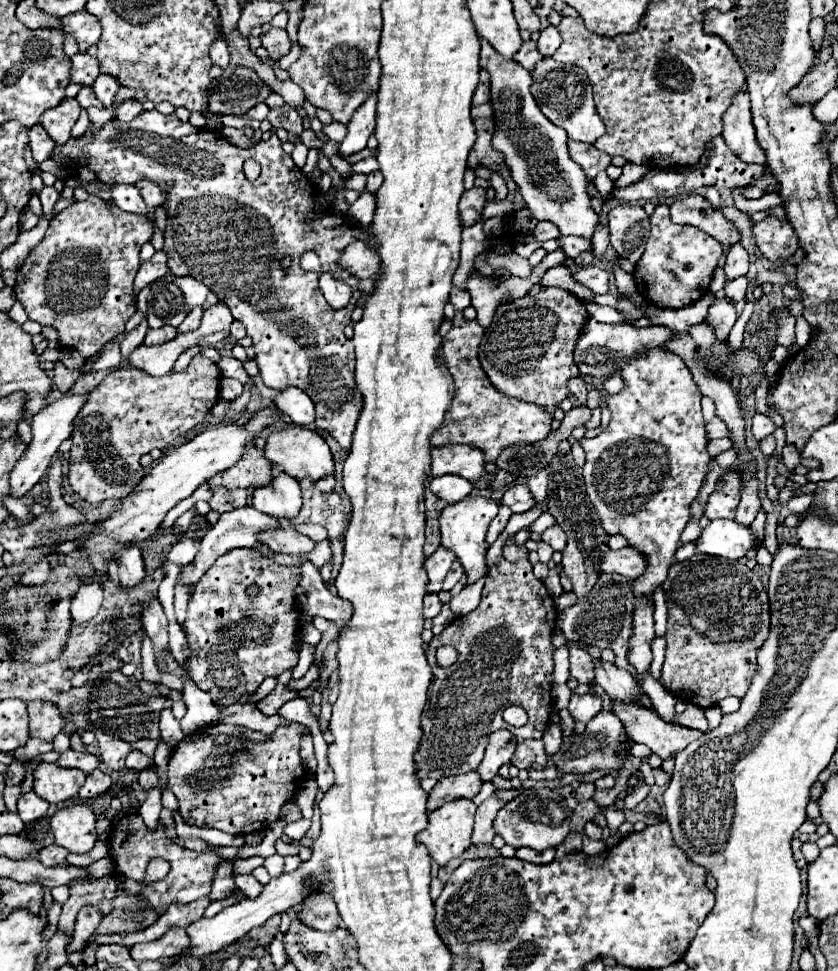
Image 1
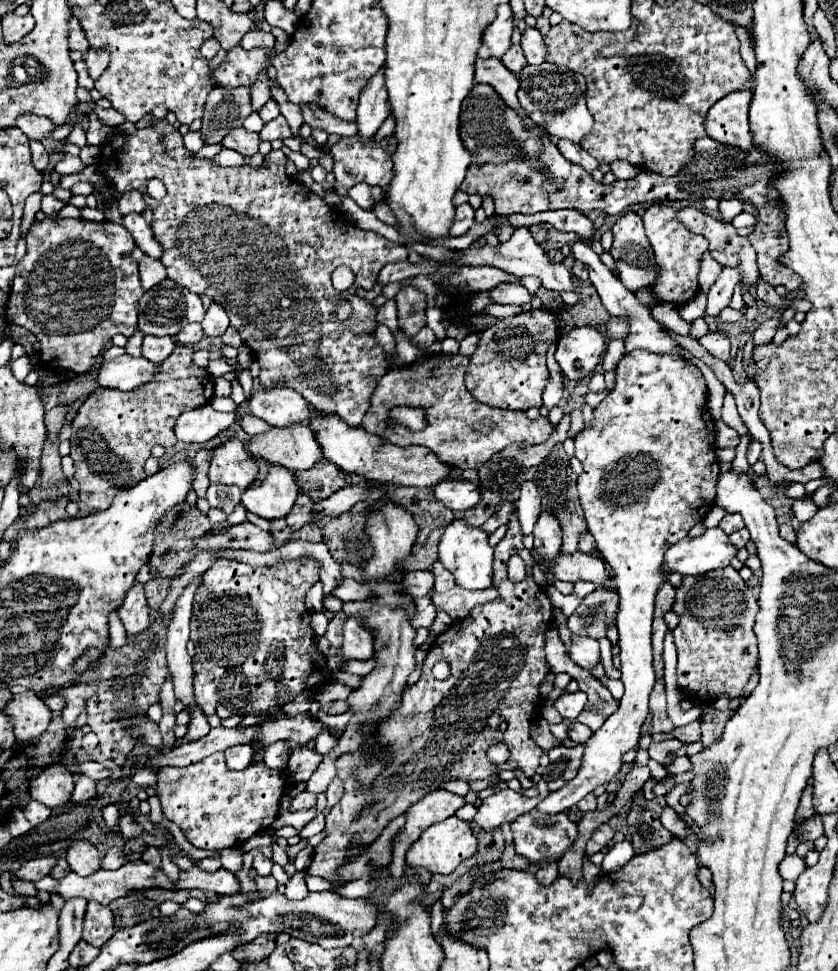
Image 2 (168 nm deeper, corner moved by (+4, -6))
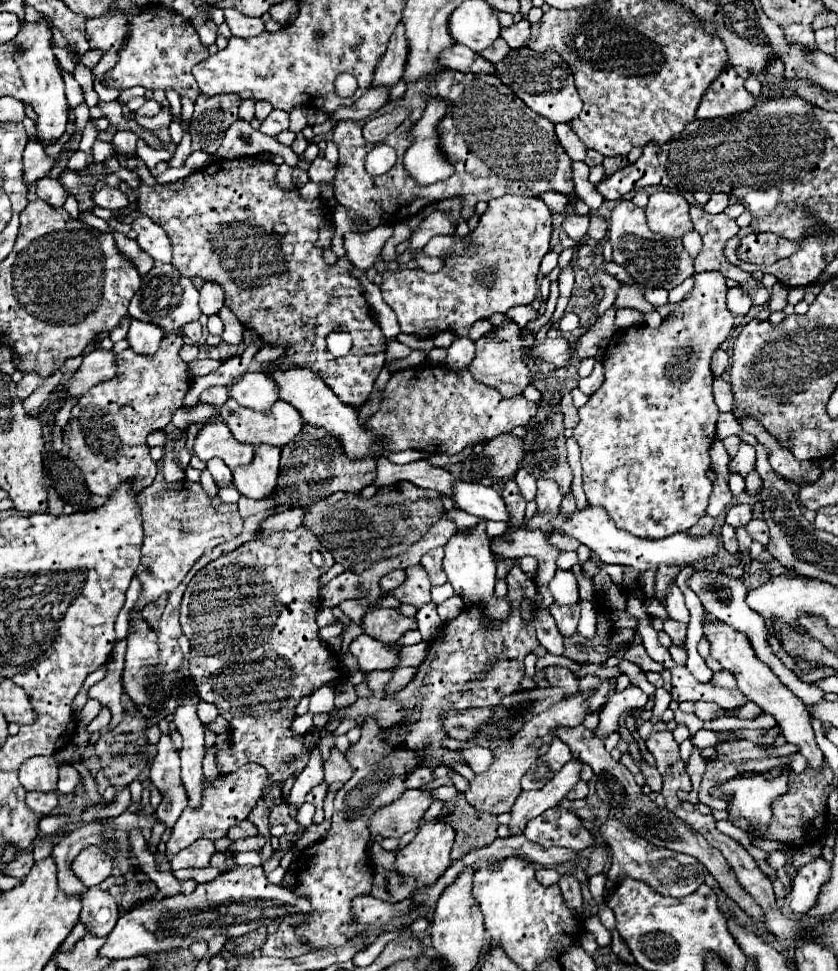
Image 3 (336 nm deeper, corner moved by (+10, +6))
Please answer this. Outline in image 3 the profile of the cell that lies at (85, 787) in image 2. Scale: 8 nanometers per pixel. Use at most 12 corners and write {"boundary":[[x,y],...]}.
{"boundary":[[59,766],[59,792],[73,792],[81,774],[75,766]]}

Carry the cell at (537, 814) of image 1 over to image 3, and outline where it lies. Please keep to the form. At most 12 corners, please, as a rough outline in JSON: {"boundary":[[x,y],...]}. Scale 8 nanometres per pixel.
{"boundary":[[563,806],[527,822],[523,836],[545,848],[593,846],[581,818]]}

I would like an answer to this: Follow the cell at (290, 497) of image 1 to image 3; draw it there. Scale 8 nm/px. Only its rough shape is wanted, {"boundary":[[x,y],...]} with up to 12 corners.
{"boundary":[[261,444],[249,466],[233,470],[247,498],[277,488],[281,448]]}

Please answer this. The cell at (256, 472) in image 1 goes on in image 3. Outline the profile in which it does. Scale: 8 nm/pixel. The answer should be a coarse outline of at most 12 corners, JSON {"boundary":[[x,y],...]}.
{"boundary":[[225,422],[203,426],[195,456],[221,458],[231,470],[253,460],[253,446],[233,438]]}

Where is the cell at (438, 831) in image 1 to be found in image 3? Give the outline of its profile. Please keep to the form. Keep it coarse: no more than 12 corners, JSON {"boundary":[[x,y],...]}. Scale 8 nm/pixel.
{"boundary":[[423,822],[397,852],[397,872],[433,884],[451,864],[455,830]]}

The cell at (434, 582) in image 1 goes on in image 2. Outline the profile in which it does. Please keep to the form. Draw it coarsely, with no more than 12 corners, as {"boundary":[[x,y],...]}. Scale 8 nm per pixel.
{"boundary":[[407,572],[403,594],[413,598],[433,590],[433,574]]}

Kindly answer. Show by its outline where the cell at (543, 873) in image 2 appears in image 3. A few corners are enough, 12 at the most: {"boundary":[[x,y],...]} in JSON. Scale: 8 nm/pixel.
{"boundary":[[539,868],[537,880],[551,886],[559,880],[557,870]]}

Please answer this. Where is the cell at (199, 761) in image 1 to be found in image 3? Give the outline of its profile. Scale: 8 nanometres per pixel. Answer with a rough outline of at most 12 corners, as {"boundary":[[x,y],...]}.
{"boundary":[[245,764],[203,778],[199,806],[187,806],[167,854],[197,838],[219,840],[247,820],[269,772]]}

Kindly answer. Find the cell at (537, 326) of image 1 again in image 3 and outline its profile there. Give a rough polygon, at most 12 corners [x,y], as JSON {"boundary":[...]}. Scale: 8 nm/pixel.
{"boundary":[[507,320],[475,342],[469,372],[503,398],[531,384],[525,328]]}

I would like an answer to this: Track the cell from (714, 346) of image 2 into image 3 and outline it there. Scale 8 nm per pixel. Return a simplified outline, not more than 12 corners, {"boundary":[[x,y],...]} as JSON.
{"boundary":[[721,348],[713,352],[711,372],[723,374],[729,356]]}

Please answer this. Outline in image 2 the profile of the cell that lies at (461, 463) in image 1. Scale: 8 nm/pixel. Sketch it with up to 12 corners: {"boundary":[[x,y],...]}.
{"boundary":[[309,408],[323,456],[347,474],[435,486],[451,466]]}

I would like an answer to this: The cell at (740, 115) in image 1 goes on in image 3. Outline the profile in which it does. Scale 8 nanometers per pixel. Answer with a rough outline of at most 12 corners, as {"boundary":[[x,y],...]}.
{"boundary":[[727,66],[709,86],[697,118],[751,110],[757,98]]}

